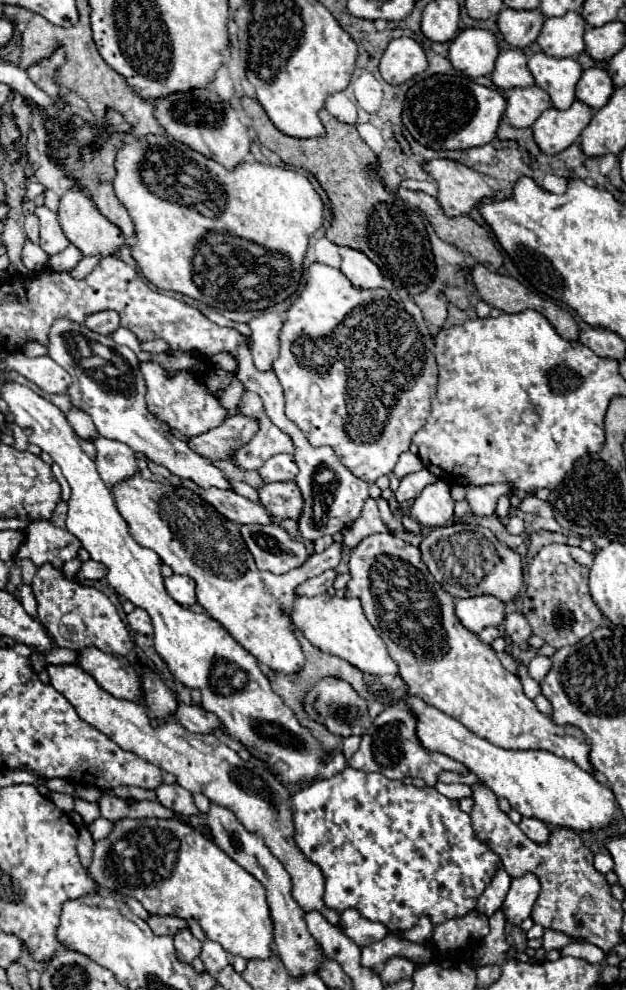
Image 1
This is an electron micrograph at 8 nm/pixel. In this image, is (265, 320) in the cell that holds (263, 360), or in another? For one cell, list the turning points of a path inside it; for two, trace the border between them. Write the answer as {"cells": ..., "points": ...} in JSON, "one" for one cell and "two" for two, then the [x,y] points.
{"cells":"one","points":[[261,340]]}

